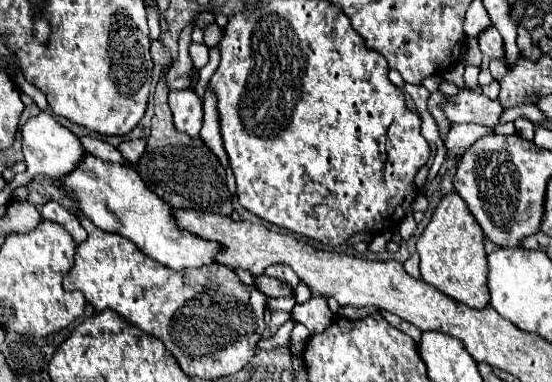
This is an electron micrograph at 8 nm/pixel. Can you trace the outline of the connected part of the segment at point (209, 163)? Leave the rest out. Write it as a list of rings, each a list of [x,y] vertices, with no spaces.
[[[163,77],[153,93],[155,99],[155,115],[151,119],[151,135],[147,139],[147,149],[143,157],[137,161],[137,171],[145,185],[167,201],[173,209],[195,209],[209,211],[217,215],[231,217],[231,193],[225,185],[225,169],[217,161],[217,157],[203,145],[201,139],[191,139],[185,133],[175,131],[171,123],[171,111],[167,105],[167,87]]]

